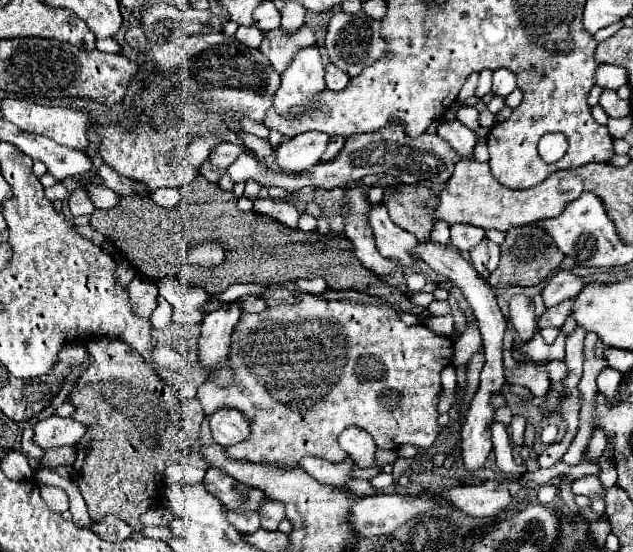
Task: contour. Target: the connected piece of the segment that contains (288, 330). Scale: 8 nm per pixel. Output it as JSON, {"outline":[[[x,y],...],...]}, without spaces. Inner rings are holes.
{"outline":[[[284,285],[280,287],[270,287],[264,293],[266,301],[272,301],[272,309],[258,313],[258,315],[250,315],[244,313],[234,329],[234,337],[232,337],[232,365],[236,365],[236,385],[232,385],[232,389],[216,389],[216,385],[212,385],[212,381],[204,381],[204,385],[198,389],[198,401],[202,405],[204,411],[216,411],[218,407],[224,405],[232,405],[240,411],[244,411],[244,415],[248,415],[252,419],[252,433],[246,441],[242,441],[240,445],[234,445],[232,449],[228,449],[228,453],[232,453],[232,457],[244,457],[246,461],[276,461],[278,465],[298,465],[298,461],[304,455],[314,455],[320,459],[326,459],[330,463],[342,463],[348,459],[348,453],[340,449],[338,445],[338,435],[348,427],[348,425],[356,425],[366,429],[372,437],[376,447],[380,449],[398,449],[404,443],[412,443],[418,447],[430,447],[438,433],[440,433],[440,425],[438,425],[438,387],[440,387],[440,371],[448,365],[452,365],[452,355],[454,355],[454,343],[450,341],[450,337],[438,335],[434,333],[430,327],[426,325],[406,325],[398,319],[398,315],[388,309],[388,307],[364,307],[364,305],[354,305],[348,301],[324,301],[320,297],[314,295],[296,295],[296,291],[288,291],[284,289]],[[384,327],[390,327],[390,333],[384,333]]]}

